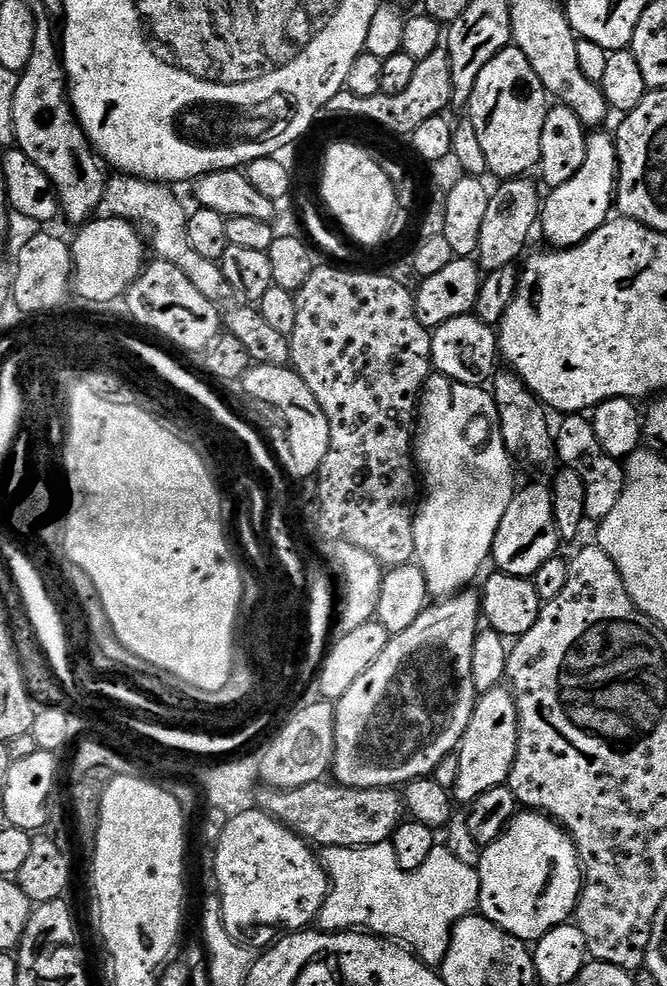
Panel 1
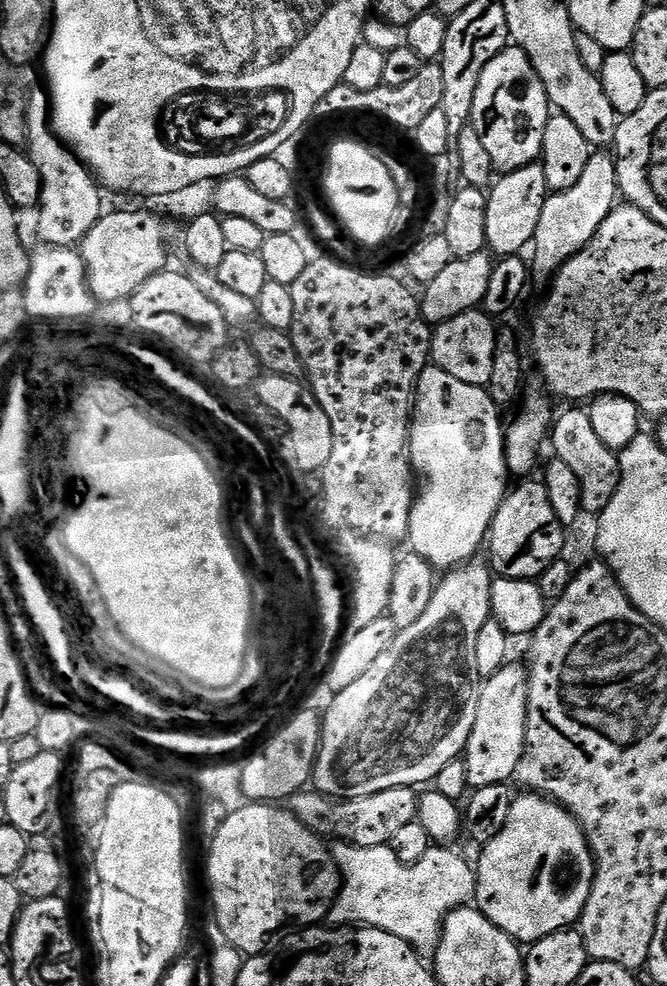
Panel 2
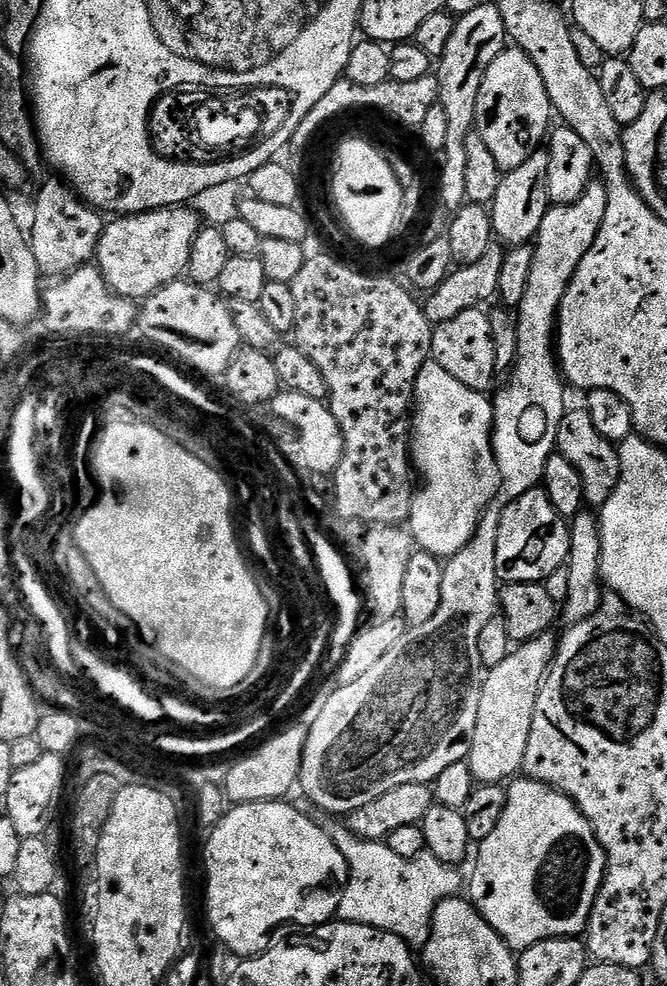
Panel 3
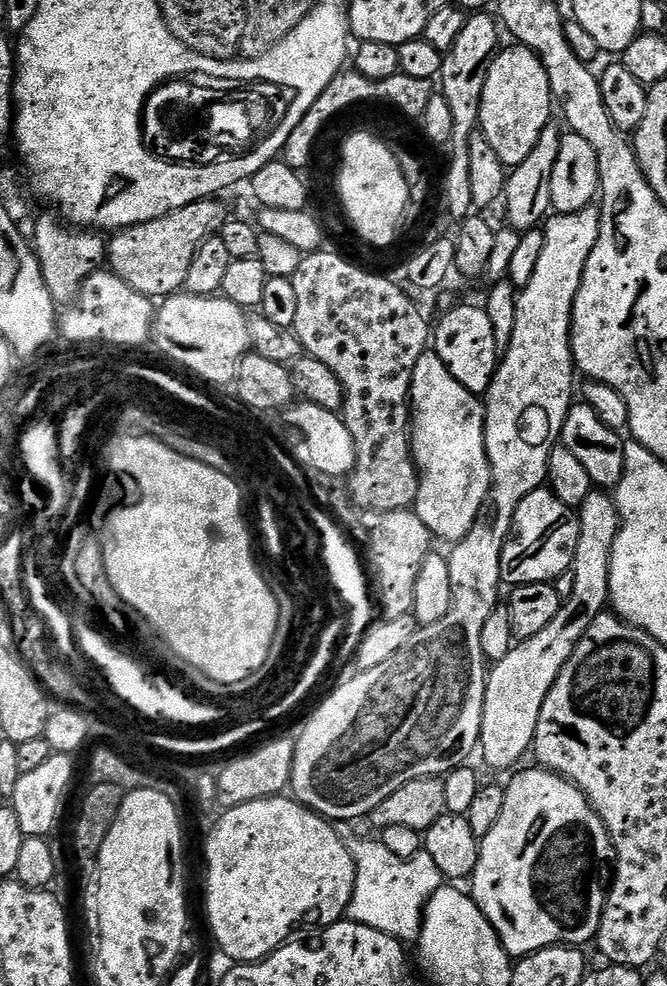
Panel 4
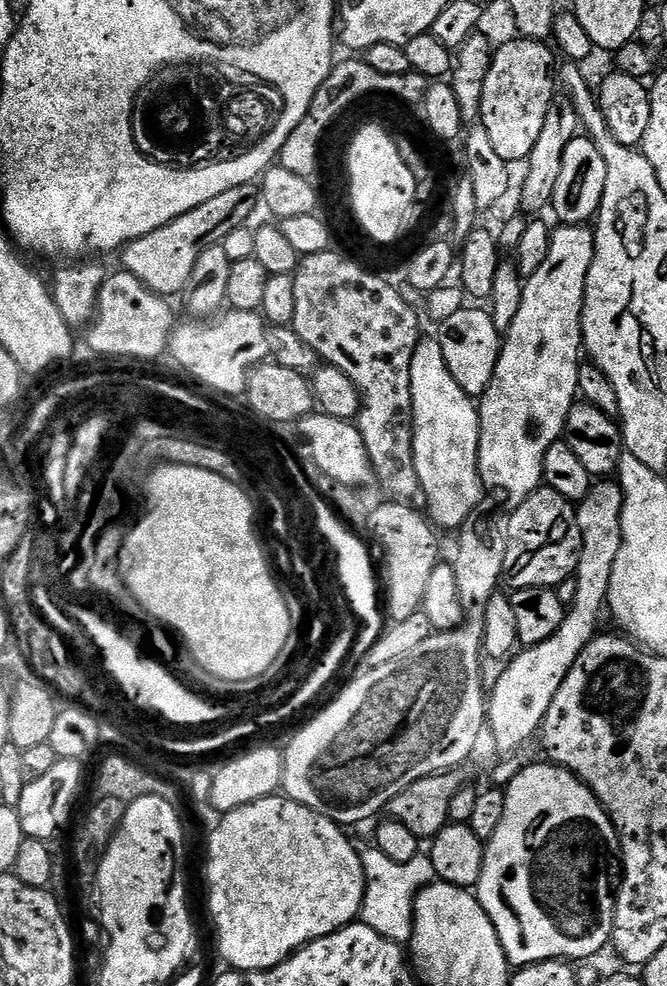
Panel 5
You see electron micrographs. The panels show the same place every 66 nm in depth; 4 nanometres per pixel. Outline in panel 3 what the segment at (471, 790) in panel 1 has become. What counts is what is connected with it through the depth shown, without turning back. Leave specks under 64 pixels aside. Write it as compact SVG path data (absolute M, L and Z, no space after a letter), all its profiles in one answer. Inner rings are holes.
M555 635L536 636L513 647L498 666L487 669L482 699L478 702L478 726L474 726L474 742L467 759L474 778L480 784L504 784L523 769L534 706L544 677L556 658L557 647Z

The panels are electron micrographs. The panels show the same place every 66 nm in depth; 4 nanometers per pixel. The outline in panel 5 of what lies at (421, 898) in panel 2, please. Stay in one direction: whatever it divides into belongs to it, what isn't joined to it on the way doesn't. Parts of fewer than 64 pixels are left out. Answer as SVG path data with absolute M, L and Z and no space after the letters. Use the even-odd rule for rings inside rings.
M368 846L368 849L363 849L360 861L364 867L364 901L360 907L359 919L370 926L370 930L378 930L382 938L401 946L407 945L412 938L412 907L416 904L416 893L436 880L431 858L421 854L410 858L410 862L394 862L394 858L386 858L386 854L382 854L375 846Z

